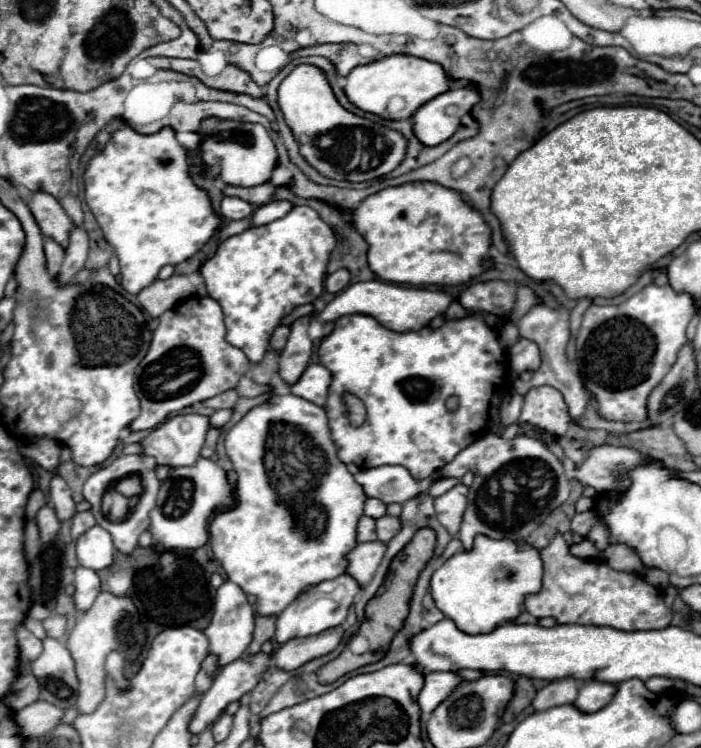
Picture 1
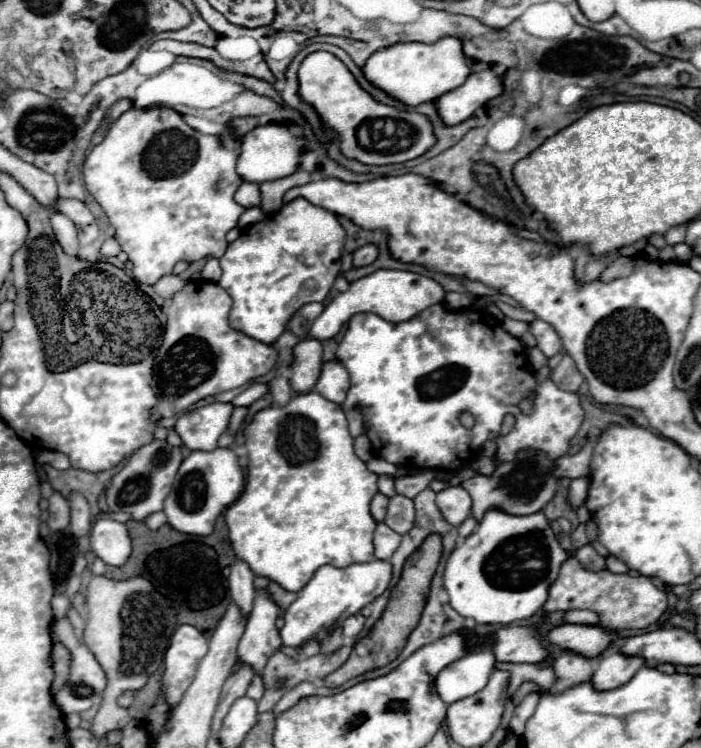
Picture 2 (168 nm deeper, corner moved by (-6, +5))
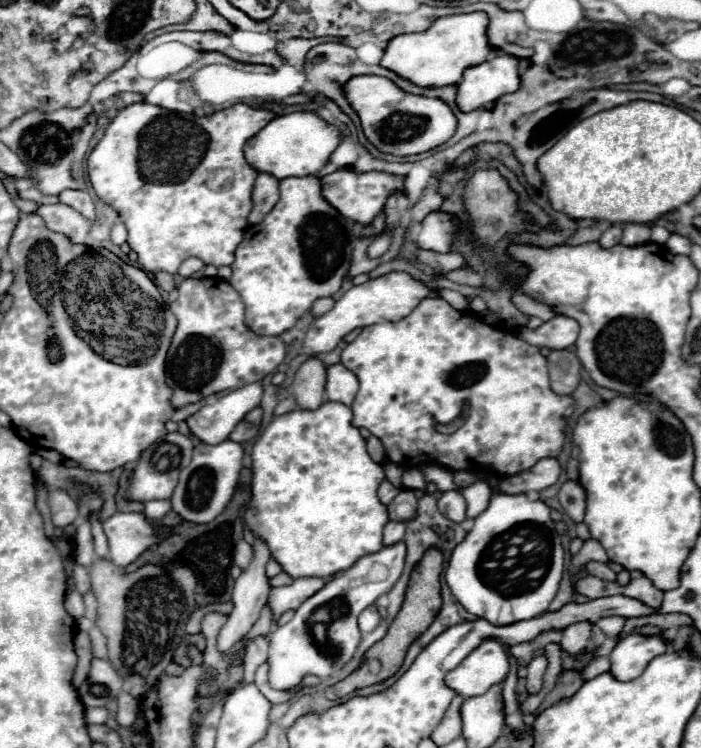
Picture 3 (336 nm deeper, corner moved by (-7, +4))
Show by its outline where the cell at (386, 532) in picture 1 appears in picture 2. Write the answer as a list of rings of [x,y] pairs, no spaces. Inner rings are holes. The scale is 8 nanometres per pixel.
[[[395,495],[389,501],[387,507],[387,517],[385,523],[397,531],[397,533],[407,533],[413,525],[415,525],[415,509],[413,509],[413,501],[409,497],[403,495]]]

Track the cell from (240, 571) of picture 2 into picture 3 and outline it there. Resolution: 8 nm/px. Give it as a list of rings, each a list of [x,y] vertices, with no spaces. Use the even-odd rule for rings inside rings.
[[[240,540],[240,542],[236,544],[236,548],[234,548],[234,564],[236,564],[240,570],[246,570],[246,568],[250,566],[250,562],[252,562],[252,556],[254,556],[252,546],[250,546],[248,542]]]

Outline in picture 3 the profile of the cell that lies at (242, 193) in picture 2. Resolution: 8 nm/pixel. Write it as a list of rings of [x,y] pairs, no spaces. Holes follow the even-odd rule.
[[[258,174],[256,182],[254,182],[254,190],[252,190],[252,212],[248,216],[250,224],[262,222],[262,218],[272,210],[272,206],[276,206],[276,202],[280,200],[280,192],[278,192],[278,180],[270,174]]]

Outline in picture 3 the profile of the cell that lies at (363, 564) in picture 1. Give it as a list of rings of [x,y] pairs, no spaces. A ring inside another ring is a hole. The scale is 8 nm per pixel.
[[[388,522],[384,526],[384,546],[392,546],[404,538],[406,526],[402,522]]]

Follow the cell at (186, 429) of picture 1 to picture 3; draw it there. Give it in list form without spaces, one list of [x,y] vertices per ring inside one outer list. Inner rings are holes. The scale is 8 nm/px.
[[[254,382],[232,390],[230,394],[218,398],[220,402],[212,402],[202,406],[196,414],[192,414],[186,422],[190,434],[196,436],[204,444],[220,444],[234,430],[236,422],[248,414],[248,410],[256,408],[262,398],[262,384]]]

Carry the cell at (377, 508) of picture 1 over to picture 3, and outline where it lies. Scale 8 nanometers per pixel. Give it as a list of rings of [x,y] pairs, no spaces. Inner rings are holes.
[[[388,462],[388,464],[384,466],[384,470],[386,470],[386,480],[388,480],[392,486],[402,488],[402,468],[396,466],[394,462]]]

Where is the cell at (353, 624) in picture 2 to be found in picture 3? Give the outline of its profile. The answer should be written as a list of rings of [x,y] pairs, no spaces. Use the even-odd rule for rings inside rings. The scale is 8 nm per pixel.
[[[368,606],[360,616],[358,616],[358,626],[360,626],[360,632],[372,632],[380,622],[380,614],[376,612],[376,606]]]

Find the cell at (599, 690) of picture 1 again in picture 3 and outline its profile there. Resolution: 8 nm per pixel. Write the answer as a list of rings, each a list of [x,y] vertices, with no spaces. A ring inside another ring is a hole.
[[[628,634],[624,636],[616,648],[610,652],[610,674],[620,680],[628,682],[638,678],[648,662],[668,650],[668,644],[662,636],[640,636]]]

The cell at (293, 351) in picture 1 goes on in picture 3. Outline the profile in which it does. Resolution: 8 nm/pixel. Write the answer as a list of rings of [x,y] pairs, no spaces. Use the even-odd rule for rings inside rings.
[[[310,356],[296,372],[294,382],[290,386],[290,394],[296,398],[300,408],[314,410],[324,402],[324,382],[326,382],[326,366],[318,356]]]

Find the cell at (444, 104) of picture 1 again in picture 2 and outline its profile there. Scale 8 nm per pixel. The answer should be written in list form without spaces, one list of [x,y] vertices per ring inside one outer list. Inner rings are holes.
[[[485,69],[479,73],[471,73],[461,87],[447,91],[443,97],[439,97],[437,109],[445,125],[459,125],[489,99],[499,97],[501,93],[503,77],[497,75],[493,69]]]

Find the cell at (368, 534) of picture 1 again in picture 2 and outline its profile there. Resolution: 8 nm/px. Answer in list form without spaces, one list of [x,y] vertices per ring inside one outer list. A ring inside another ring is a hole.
[[[377,493],[373,497],[373,501],[371,501],[371,515],[375,517],[375,521],[383,521],[385,519],[387,503],[389,503],[389,497],[383,497],[383,493]]]

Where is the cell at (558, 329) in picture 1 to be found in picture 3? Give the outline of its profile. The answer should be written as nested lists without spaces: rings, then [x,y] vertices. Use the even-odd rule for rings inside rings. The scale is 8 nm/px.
[[[610,226],[598,240],[598,244],[602,248],[612,248],[616,244],[620,244],[620,238],[622,238],[622,226]]]

